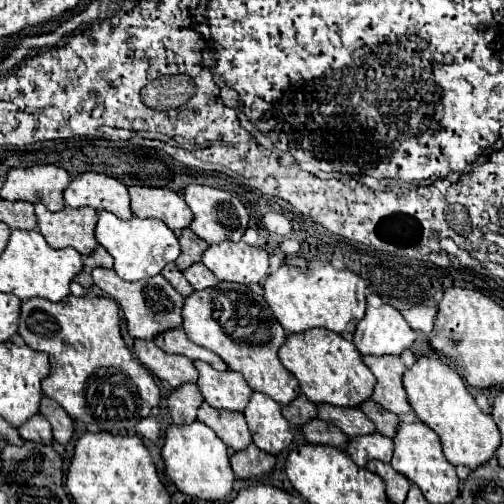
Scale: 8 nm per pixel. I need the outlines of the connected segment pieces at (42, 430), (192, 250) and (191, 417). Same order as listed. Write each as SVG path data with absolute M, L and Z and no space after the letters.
M36 414L32 420L28 420L26 426L18 428L18 432L24 440L30 440L30 442L42 442L42 444L52 444L54 442L52 426L42 414Z
M186 228L186 230L180 232L180 246L182 246L182 254L176 260L176 266L180 270L186 270L188 266L200 262L204 250L208 248L208 244L204 240L200 240L190 228Z
M184 384L180 390L174 390L168 398L168 410L174 424L192 424L196 422L196 412L202 406L204 396L196 384Z

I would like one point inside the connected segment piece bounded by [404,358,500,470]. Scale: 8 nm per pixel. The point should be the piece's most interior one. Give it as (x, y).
(437, 394)

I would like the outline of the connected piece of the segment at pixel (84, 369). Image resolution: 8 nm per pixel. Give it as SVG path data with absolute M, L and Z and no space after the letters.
M68 296L60 306L32 298L32 302L22 304L18 334L30 348L50 356L52 370L42 382L48 398L58 402L74 420L90 424L92 430L134 434L136 424L160 404L160 388L126 348L120 322L120 308L112 298Z

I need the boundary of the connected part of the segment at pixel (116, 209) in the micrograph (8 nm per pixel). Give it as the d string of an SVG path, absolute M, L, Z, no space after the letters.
M86 172L74 178L64 192L64 200L72 208L90 206L94 210L108 210L122 220L134 216L130 210L128 188L120 180L96 172Z

